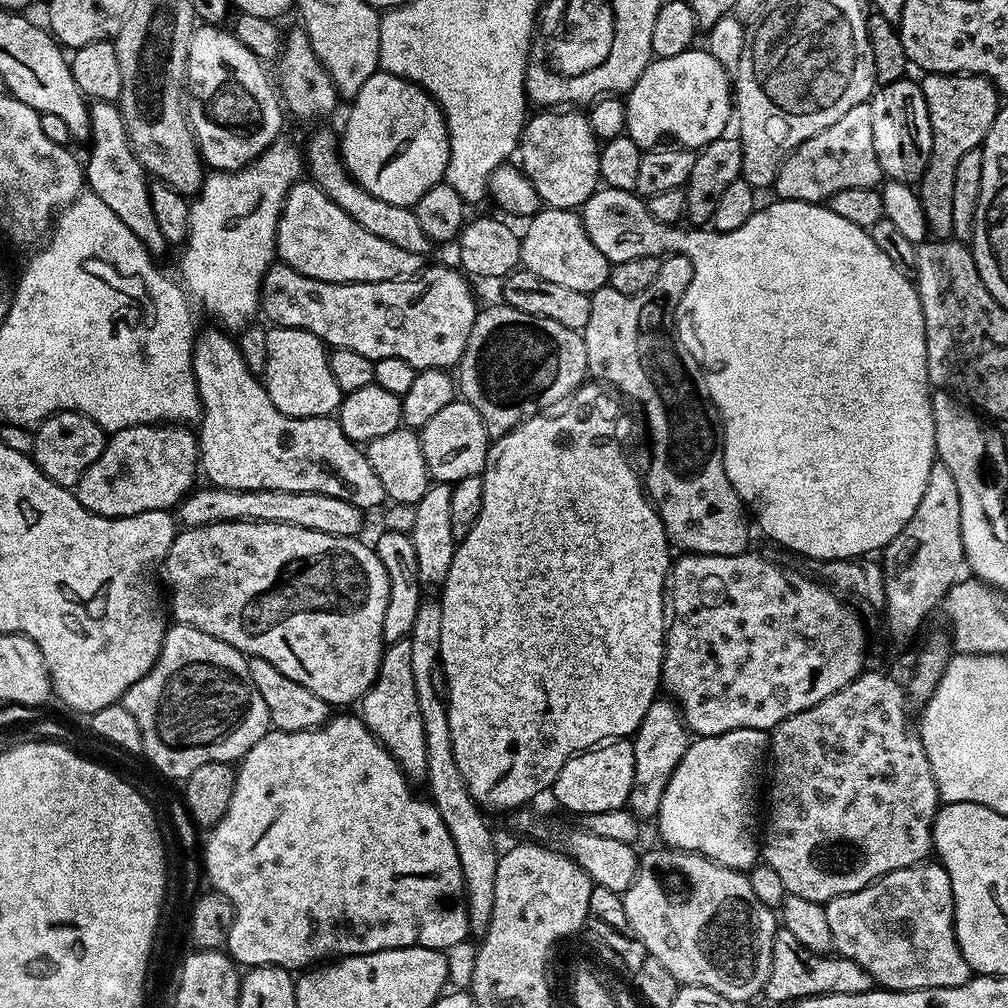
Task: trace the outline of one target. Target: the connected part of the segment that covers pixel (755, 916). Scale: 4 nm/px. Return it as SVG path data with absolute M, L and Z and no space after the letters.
M659 847L639 857L634 882L622 894L626 918L630 918L630 926L646 946L649 957L662 962L681 985L706 986L733 1002L759 997L770 978L774 938L778 931L777 913L758 902L744 872L715 864L696 852Z

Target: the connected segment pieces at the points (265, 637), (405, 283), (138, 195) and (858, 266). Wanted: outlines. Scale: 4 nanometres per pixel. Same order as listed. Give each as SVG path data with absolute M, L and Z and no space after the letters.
M226 520L224 522L214 522L213 524L207 524L206 526L198 526L197 528L184 528L177 531L174 542L170 546L168 555L164 558L162 565L162 572L164 571L168 575L168 588L166 584L166 592L172 595L172 604L170 600L170 612L174 617L175 623L185 624L186 626L194 626L198 630L202 630L206 634L210 634L214 638L218 638L222 642L226 642L230 646L234 646L240 652L243 652L245 656L251 658L257 656L262 658L266 662L270 662L270 666L274 666L274 670L282 670L282 674L286 674L286 678L291 678L293 682L298 682L298 686L306 686L306 690L310 690L313 694L318 694L318 698L322 698L329 706L336 706L336 704L352 704L355 705L359 701L361 696L366 694L366 690L370 685L376 681L376 675L378 674L378 666L380 665L380 659L385 650L384 639L382 638L382 618L386 615L386 602L388 601L388 595L390 594L390 582L388 581L388 575L386 570L382 566L382 562L378 558L375 547L363 544L363 539L355 536L335 536L334 534L322 534L318 530L306 530L302 526L290 526L289 524L279 524L278 522L262 522L261 520Z
M273 263L260 283L260 307L263 315L272 319L273 325L282 328L301 328L314 334L332 348L355 350L366 354L373 362L382 358L402 358L418 370L421 368L457 367L466 350L470 330L476 321L478 303L472 297L469 277L463 271L452 268L425 266L411 280L387 280L365 284L335 284L306 278L288 264Z
M98 100L89 107L88 113L92 149L88 152L88 164L86 160L83 165L87 191L102 198L102 202L106 202L106 206L110 206L114 214L118 214L120 221L125 226L130 226L134 238L142 242L144 249L152 253L153 257L160 258L166 251L166 245L162 238L162 230L158 230L158 218L154 218L154 208L150 206L150 180L134 154L132 143L128 140L126 122L119 107L106 100Z
M600 186L597 187L594 195L582 205L582 215L584 217L584 225L586 226L586 234L590 234L590 242L594 242L594 246L598 246L598 250L602 250L602 254L608 259L609 265L626 262L626 258L634 258L635 256L663 257L665 254L686 256L688 261L692 263L690 286L686 286L686 294L682 294L682 298L676 307L674 336L678 341L679 347L683 349L685 353L688 351L689 354L700 363L700 368L704 371L705 389L703 388L703 391L706 393L706 396L706 391L708 391L709 397L707 396L707 399L710 401L710 404L710 399L712 399L713 404L711 404L711 407L713 409L716 407L717 410L720 411L721 421L719 420L719 423L722 425L722 447L724 449L726 478L730 478L730 482L734 486L736 493L739 494L741 502L751 509L751 511L752 508L756 511L756 520L760 523L761 530L764 531L774 543L781 544L782 547L789 548L790 551L797 552L800 556L809 556L810 559L816 560L815 562L864 558L869 554L876 554L887 548L891 540L900 533L902 526L906 526L906 522L910 522L910 518L914 518L914 510L918 510L918 502L922 502L922 494L926 490L926 481L930 479L930 470L938 460L936 455L936 439L934 438L934 418L932 417L933 389L928 382L926 330L924 329L924 319L922 318L920 295L916 293L915 283L904 273L904 270L898 266L894 266L894 262L890 262L890 258L886 258L886 254L882 254L882 250L878 250L878 246L874 246L871 235L869 235L865 229L854 226L854 222L846 222L846 218L838 218L838 214L831 212L823 203L807 204L806 202L798 202L797 200L782 199L777 199L775 203L776 204L770 205L769 208L761 207L759 210L753 212L750 219L742 222L742 226L738 226L738 230L730 230L729 232L692 230L696 232L687 232L684 226L658 222L658 218L654 218L650 214L647 203L645 203L635 191L627 192L626 190Z

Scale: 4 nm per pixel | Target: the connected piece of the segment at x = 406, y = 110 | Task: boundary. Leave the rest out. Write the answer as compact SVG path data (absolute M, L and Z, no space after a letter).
M377 70L373 76L366 78L362 90L358 90L356 97L350 102L352 108L348 112L348 121L344 124L344 136L342 132L342 155L344 165L348 168L348 175L353 180L365 188L370 194L374 194L374 198L382 198L382 202L390 202L399 208L414 206L422 198L422 194L426 194L426 190L430 190L435 184L444 180L444 171L448 165L448 127L444 121L444 109L437 104L436 99L429 94L425 88L419 84L414 84L410 80L404 80L400 76L395 76L383 70Z

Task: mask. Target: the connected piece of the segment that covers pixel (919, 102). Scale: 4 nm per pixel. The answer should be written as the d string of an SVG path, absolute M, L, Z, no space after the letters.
M901 78L883 85L870 101L874 114L874 154L880 163L881 173L889 180L900 180L904 184L919 181L932 149L926 98L919 83L908 79Z

